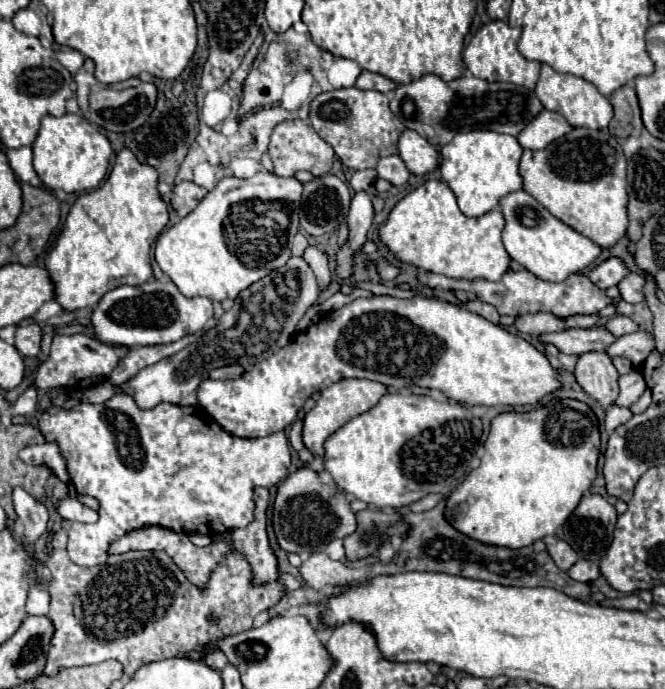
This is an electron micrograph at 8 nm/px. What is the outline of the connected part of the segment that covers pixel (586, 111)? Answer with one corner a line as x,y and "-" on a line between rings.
549,65
541,67
541,77
537,81
535,93
539,97
539,101
543,103
545,109
555,111
559,115
565,117
565,121
571,127
587,127
587,129
605,129
613,117
613,109
611,103
607,101
607,97
603,97
595,85
591,85
589,81
575,77
571,73
559,73
555,69
551,69

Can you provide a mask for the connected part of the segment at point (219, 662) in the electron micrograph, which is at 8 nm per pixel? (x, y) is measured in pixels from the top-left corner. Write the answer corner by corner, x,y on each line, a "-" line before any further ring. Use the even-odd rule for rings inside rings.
215,651
215,653
209,653
205,659
205,665
209,665
211,669
215,669
215,671
221,671
221,669
225,669
225,665
229,663
227,661
227,657
223,657
223,651

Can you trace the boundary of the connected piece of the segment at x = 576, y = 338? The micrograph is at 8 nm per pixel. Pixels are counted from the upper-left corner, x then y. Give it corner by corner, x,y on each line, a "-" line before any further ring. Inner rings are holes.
593,327
593,329
567,329
559,333
545,333
539,337
539,341
555,345
561,353
567,355
583,355
589,351
605,351
615,337
603,329
603,327

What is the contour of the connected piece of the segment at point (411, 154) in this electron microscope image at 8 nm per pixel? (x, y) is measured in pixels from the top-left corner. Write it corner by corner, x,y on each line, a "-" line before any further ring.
405,129
399,137
397,147
399,147
399,157
403,159
407,169
415,175
431,173
439,163
437,151
429,145
427,139
419,137
419,133
415,131

